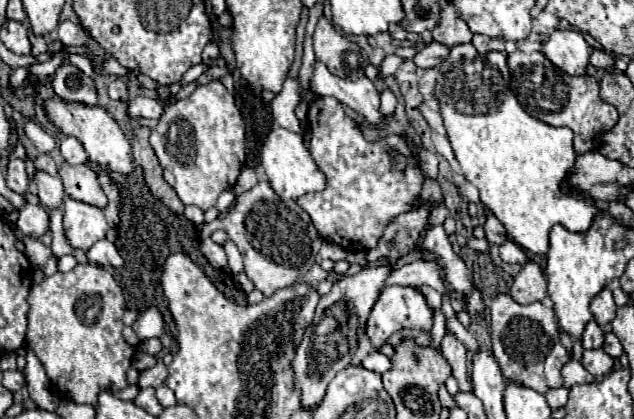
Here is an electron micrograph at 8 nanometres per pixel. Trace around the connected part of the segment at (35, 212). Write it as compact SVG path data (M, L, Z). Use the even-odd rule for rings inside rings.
M24 203L24 207L18 209L16 225L24 235L30 235L36 239L48 229L48 213L40 205Z

